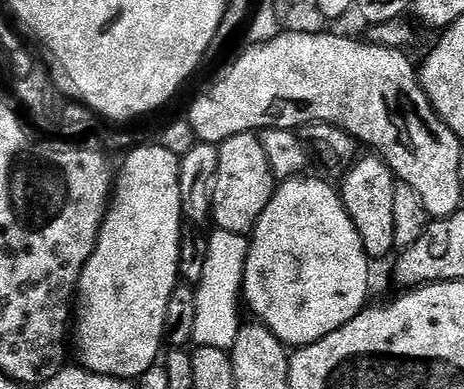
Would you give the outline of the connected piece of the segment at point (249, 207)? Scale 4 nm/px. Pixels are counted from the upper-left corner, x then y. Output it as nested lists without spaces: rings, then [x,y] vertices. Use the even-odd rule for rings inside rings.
[[[255,132],[236,133],[218,144],[220,165],[216,165],[216,185],[212,205],[212,223],[219,231],[249,236],[260,221],[260,213],[272,201],[276,180],[264,154],[261,138]]]

